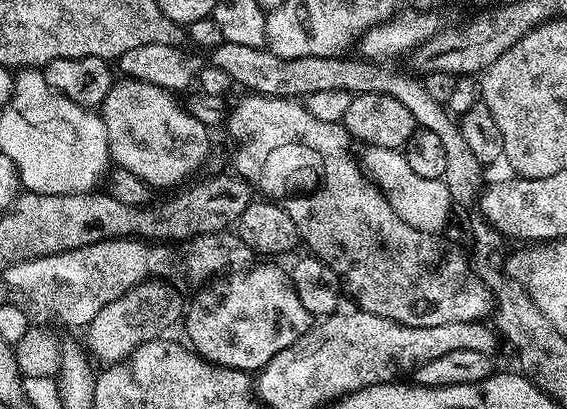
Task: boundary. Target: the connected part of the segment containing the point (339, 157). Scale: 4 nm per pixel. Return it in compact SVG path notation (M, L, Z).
M246 94L243 97L243 100L239 102L235 110L233 107L228 116L228 129L230 128L232 133L242 138L242 145L239 146L238 153L234 156L233 171L242 179L247 180L251 186L256 186L257 191L259 188L262 191L259 193L265 199L271 202L286 203L285 210L296 222L299 237L304 241L305 247L307 249L318 248L318 259L333 270L334 275L338 277L341 287L344 289L345 295L347 292L355 300L353 303L357 307L364 309L368 314L380 314L380 318L388 318L392 322L400 322L404 326L444 326L444 322L485 321L495 311L494 295L482 279L475 274L467 253L465 251L462 253L456 245L441 240L443 238L441 235L432 232L421 232L416 226L409 225L392 208L381 188L364 171L359 157L354 157L350 153L352 137L341 124L320 122L320 118L312 118L312 114L308 114L305 103L299 102L297 99L285 100L279 96L259 96L257 94Z

